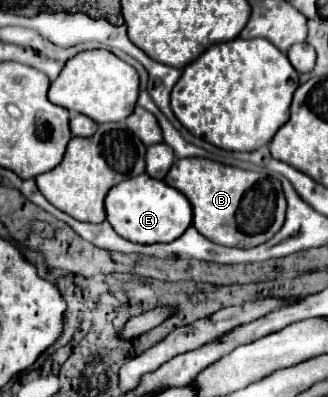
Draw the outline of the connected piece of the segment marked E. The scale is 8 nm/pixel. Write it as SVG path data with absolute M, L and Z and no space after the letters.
M138 175L124 179L116 187L112 187L106 195L106 221L132 243L170 243L178 239L192 225L192 205L184 193L166 185L160 179L152 179L150 175Z

